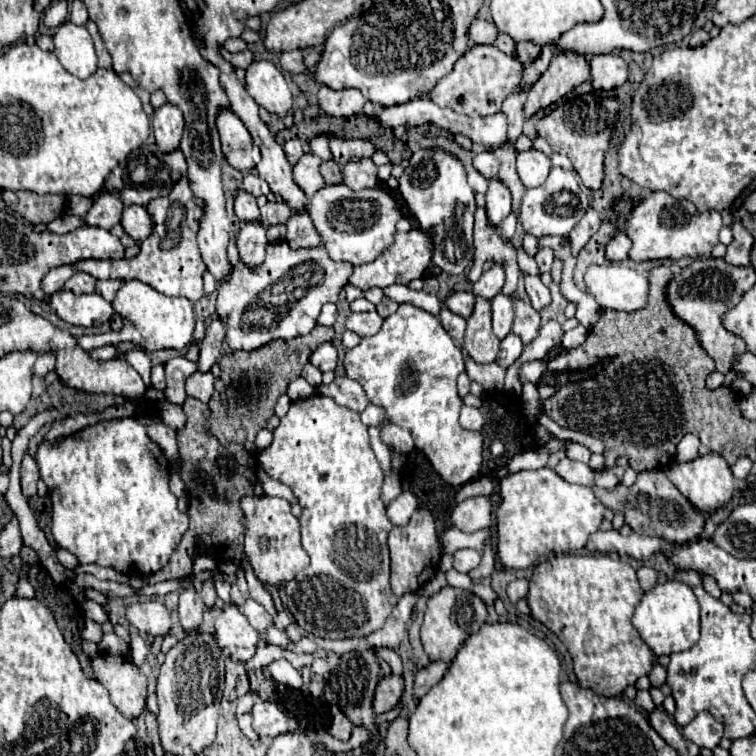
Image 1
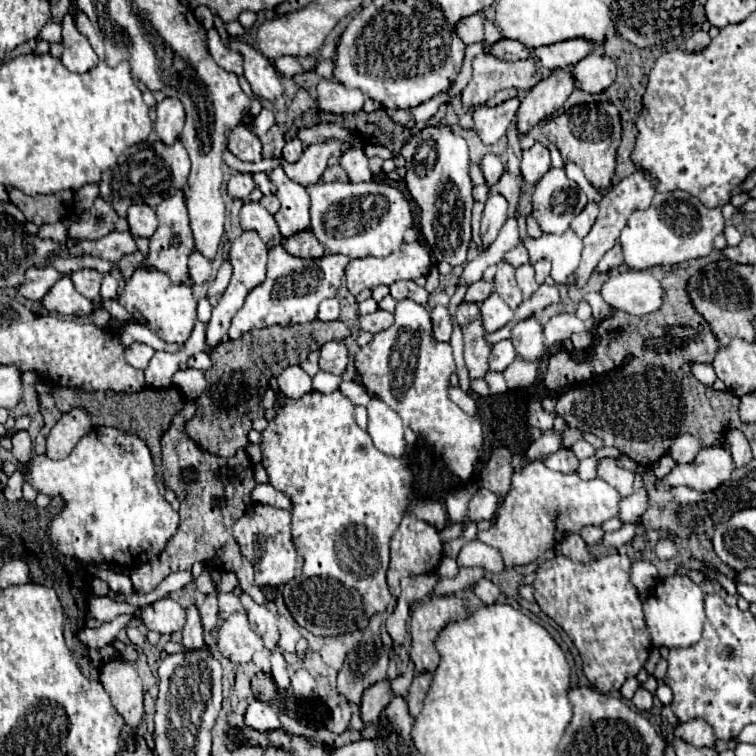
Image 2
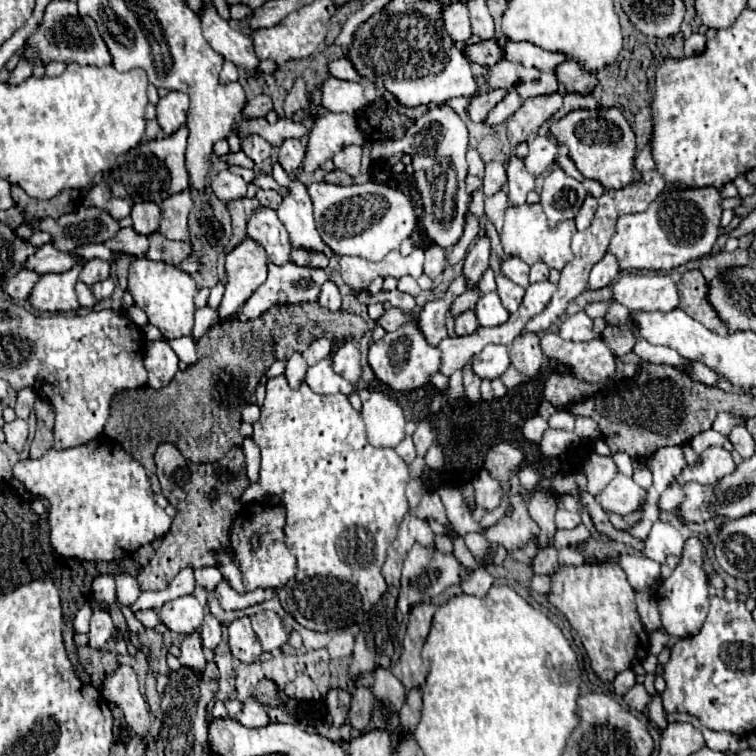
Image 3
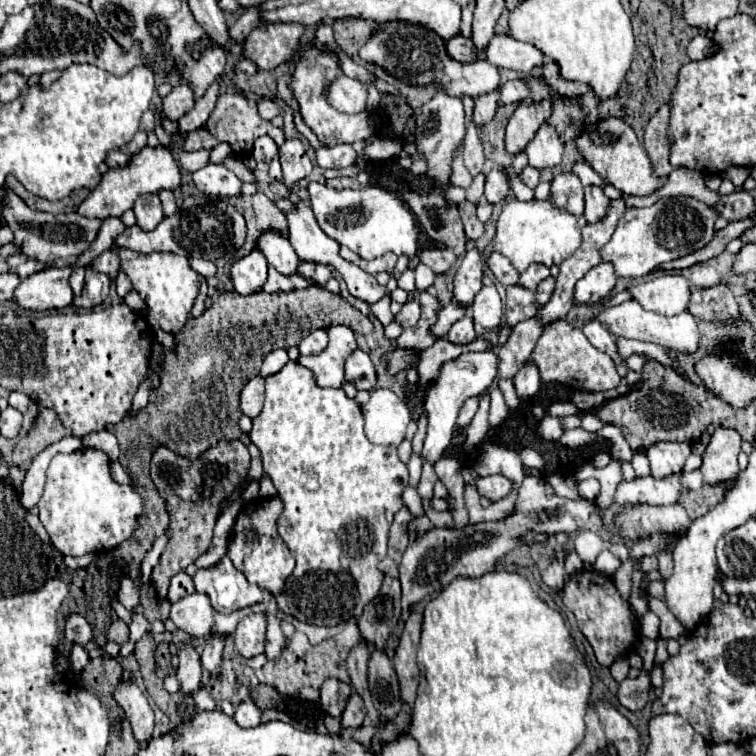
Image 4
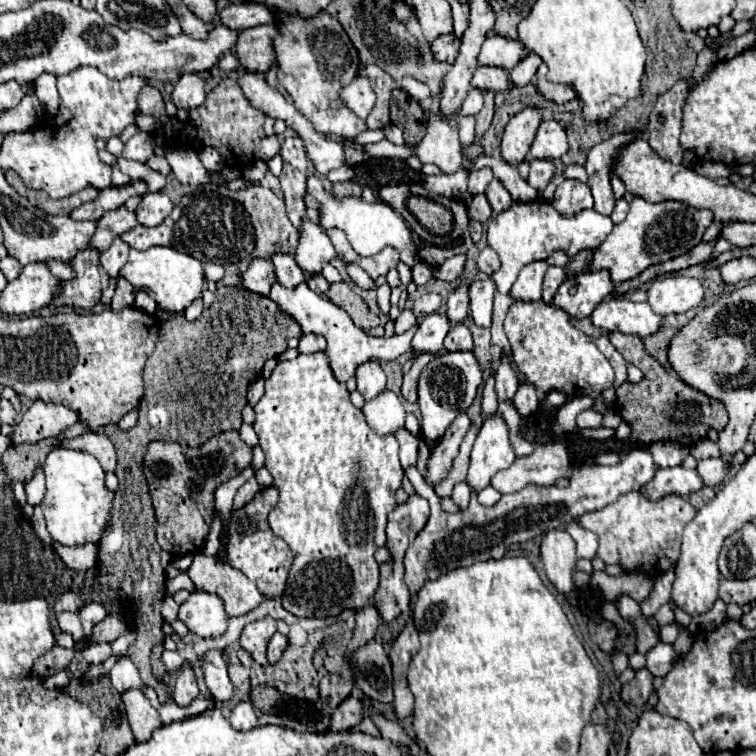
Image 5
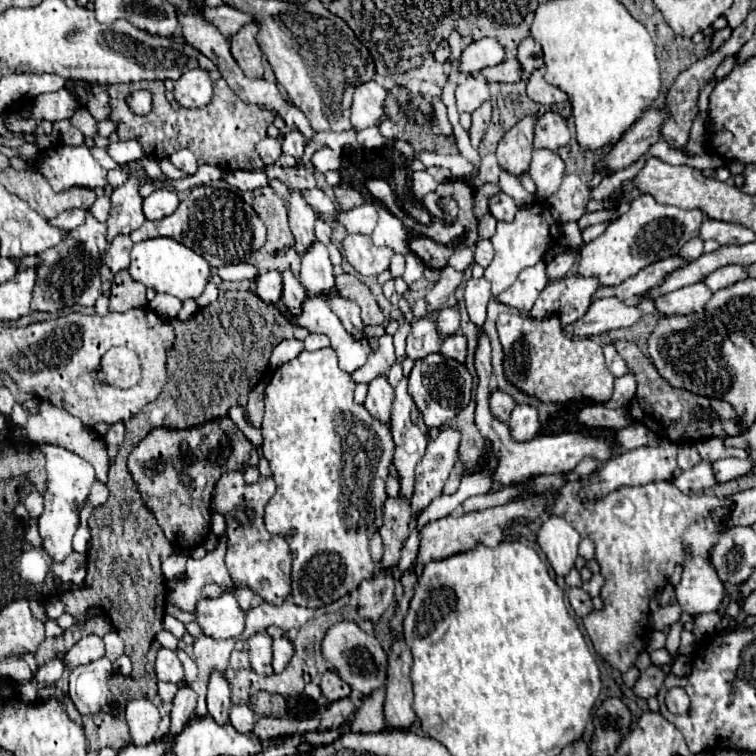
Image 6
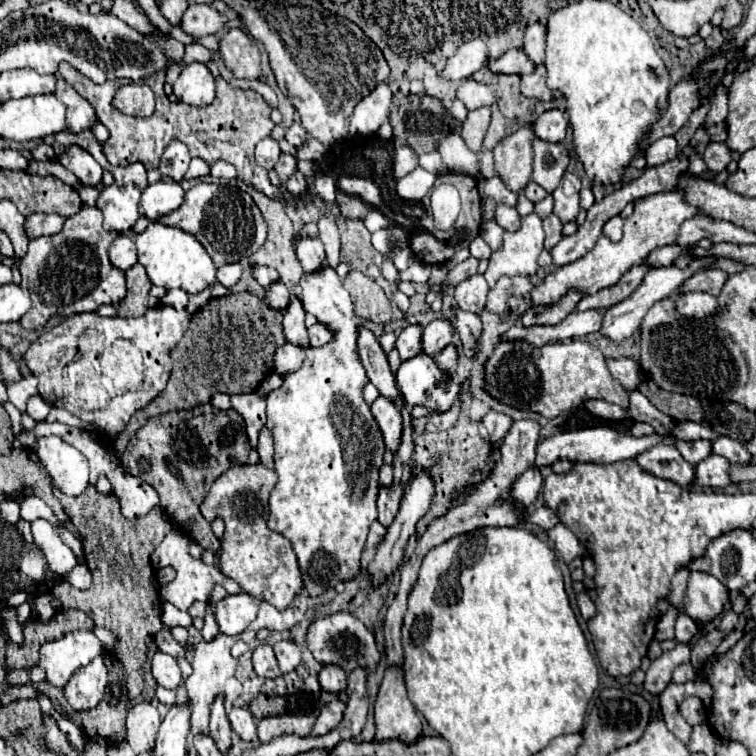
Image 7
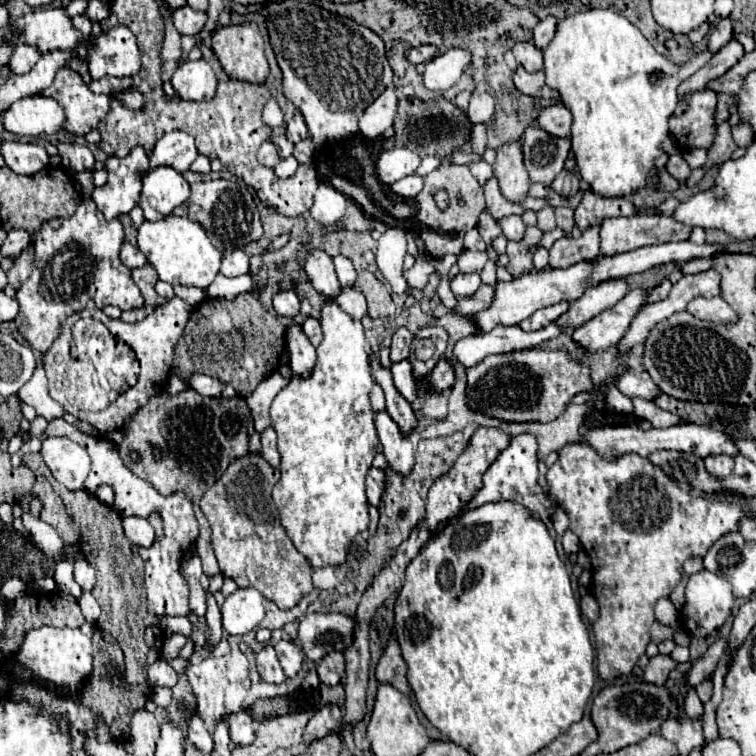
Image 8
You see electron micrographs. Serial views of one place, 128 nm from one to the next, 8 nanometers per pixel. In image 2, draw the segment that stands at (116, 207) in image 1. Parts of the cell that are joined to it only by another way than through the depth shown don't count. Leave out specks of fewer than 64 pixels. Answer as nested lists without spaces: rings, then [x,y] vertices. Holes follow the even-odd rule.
[[[98,198],[94,202],[94,206],[90,210],[82,212],[76,218],[76,222],[68,228],[68,238],[80,238],[80,240],[102,238],[114,230],[116,222],[118,222],[116,210],[106,200]]]

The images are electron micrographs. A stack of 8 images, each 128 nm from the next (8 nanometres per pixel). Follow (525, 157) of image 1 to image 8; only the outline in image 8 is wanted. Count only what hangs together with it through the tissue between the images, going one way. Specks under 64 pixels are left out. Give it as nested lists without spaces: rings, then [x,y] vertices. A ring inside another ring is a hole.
[[[564,104],[548,106],[538,116],[538,126],[544,132],[558,138],[566,138],[570,134],[570,124],[572,124],[572,114]]]

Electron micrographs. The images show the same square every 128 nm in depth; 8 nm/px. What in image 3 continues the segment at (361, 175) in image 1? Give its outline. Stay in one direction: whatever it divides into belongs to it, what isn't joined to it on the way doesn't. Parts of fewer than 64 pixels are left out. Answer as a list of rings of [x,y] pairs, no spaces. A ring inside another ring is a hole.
[[[346,146],[342,152],[334,156],[334,166],[338,170],[344,170],[352,178],[360,174],[360,164],[362,164],[362,148],[360,146]]]

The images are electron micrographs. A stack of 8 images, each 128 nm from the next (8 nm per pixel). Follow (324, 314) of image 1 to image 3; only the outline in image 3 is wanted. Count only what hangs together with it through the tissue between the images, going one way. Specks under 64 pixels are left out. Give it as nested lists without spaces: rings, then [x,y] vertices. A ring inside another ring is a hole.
[[[326,282],[322,286],[322,292],[320,292],[320,300],[318,304],[330,312],[338,312],[340,310],[340,292],[336,288],[334,282]]]

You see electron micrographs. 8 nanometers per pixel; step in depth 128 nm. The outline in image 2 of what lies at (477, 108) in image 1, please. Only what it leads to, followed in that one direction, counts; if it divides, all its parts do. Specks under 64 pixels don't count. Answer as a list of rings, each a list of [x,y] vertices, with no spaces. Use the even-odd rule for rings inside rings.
[[[488,50],[480,52],[472,60],[472,68],[472,80],[460,94],[460,102],[464,106],[482,106],[502,88],[526,90],[542,78],[542,68],[536,66],[534,58],[506,62]]]

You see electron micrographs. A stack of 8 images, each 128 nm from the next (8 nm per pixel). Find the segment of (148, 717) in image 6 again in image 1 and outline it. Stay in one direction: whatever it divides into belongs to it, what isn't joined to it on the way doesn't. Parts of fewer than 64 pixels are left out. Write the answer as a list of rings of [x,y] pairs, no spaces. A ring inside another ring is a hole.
[[[102,656],[92,660],[92,670],[96,680],[104,688],[108,688],[110,700],[120,714],[134,720],[144,712],[148,678],[140,672],[138,666],[134,666],[122,656]]]

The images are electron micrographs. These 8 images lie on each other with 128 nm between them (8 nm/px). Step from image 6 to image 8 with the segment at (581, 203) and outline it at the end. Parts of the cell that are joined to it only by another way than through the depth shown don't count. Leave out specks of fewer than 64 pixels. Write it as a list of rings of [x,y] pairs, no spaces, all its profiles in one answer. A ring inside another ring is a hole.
[[[556,208],[556,222],[560,228],[564,228],[566,232],[572,230],[574,226],[574,210],[572,208]]]

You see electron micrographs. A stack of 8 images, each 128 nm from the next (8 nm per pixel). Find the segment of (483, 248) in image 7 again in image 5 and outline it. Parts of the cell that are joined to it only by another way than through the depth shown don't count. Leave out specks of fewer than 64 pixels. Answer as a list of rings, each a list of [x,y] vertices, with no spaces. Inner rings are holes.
[[[486,246],[486,248],[480,252],[480,256],[478,256],[478,268],[480,268],[482,272],[486,272],[488,276],[500,268],[500,258],[498,258],[498,254],[496,254],[490,246]]]

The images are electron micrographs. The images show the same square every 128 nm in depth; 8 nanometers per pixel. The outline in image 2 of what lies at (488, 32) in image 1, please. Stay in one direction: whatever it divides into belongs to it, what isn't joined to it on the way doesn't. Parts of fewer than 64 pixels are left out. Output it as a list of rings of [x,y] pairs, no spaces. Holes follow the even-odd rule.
[[[474,14],[462,20],[462,24],[458,24],[458,36],[464,44],[484,42],[484,16]]]

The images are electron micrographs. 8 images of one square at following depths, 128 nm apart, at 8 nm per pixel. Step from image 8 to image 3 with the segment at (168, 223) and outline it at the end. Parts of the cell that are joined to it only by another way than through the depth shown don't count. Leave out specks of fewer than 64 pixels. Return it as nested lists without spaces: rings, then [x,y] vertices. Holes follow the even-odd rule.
[[[88,244],[85,246],[79,246],[74,251],[75,256],[81,256],[86,260],[93,258],[99,258],[106,261],[117,260],[117,253],[112,252],[104,244]],[[136,258],[130,264],[128,292],[132,294],[134,302],[142,306],[142,310],[148,314],[148,322],[154,324],[166,340],[190,336],[194,326],[194,312],[196,312],[194,298],[198,294],[196,282],[190,278],[190,274],[182,272],[174,264],[154,262],[148,258]]]

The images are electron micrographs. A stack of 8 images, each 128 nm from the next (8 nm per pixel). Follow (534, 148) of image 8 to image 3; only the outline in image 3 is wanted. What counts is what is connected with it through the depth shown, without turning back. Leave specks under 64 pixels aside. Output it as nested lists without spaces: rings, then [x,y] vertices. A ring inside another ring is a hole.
[[[516,154],[510,156],[510,160],[506,164],[506,172],[508,172],[508,200],[510,200],[510,204],[512,206],[526,204],[528,192],[534,190],[534,176],[528,174],[522,158],[518,158]]]

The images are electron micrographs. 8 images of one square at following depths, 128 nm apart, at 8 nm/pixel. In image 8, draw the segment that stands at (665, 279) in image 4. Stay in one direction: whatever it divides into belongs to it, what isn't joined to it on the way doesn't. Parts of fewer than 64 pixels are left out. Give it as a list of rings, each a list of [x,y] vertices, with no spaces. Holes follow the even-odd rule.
[[[698,296],[688,302],[686,312],[690,312],[692,316],[700,320],[710,320],[710,322],[734,322],[736,320],[734,310],[722,300],[722,296],[712,296],[712,298]]]

